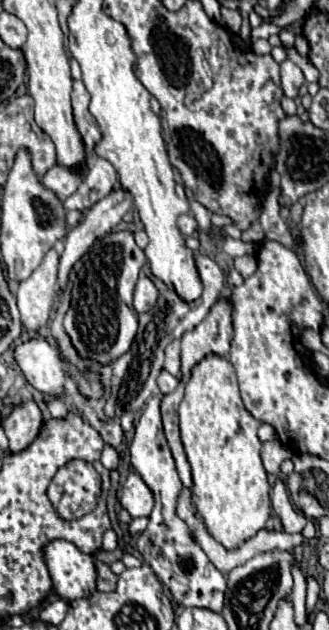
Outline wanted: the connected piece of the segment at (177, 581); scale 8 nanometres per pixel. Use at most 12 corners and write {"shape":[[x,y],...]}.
{"shape":[[160,399],[130,461],[156,505],[138,551],[184,607],[222,613],[224,575],[176,515],[182,491]]}

